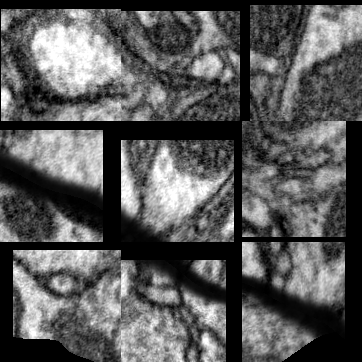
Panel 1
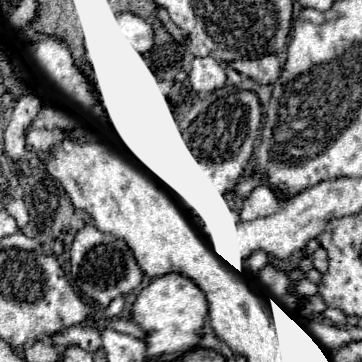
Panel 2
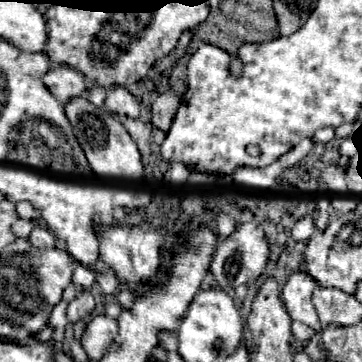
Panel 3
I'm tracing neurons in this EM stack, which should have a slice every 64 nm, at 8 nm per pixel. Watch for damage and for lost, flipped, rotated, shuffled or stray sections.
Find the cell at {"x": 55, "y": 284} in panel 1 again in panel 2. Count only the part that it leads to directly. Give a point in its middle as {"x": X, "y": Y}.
{"x": 39, "y": 353}

